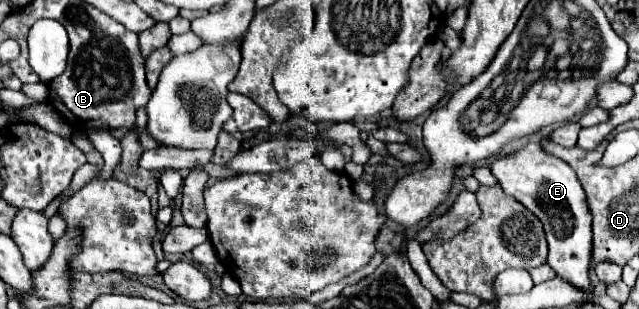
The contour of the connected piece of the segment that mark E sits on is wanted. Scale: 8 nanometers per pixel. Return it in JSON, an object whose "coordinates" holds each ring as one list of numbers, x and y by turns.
{"coordinates":[[526,143,518,151,498,157,490,163,490,171,496,177,502,191,526,209,530,209,544,225,548,239,548,265,558,273,558,277,570,281,582,291,590,293,590,247,592,247,592,219,586,209,586,199,578,177,566,161,546,153,540,143]]}

